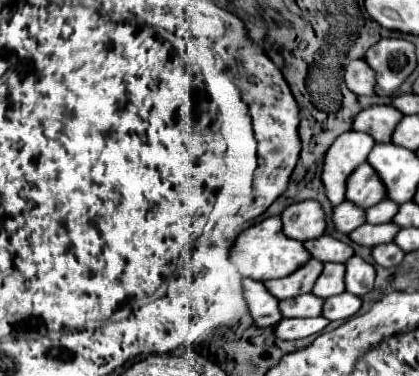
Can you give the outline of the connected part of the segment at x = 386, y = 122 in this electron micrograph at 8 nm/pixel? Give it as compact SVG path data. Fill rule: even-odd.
M371 105L353 119L353 131L369 133L377 143L389 143L401 117L391 105Z

